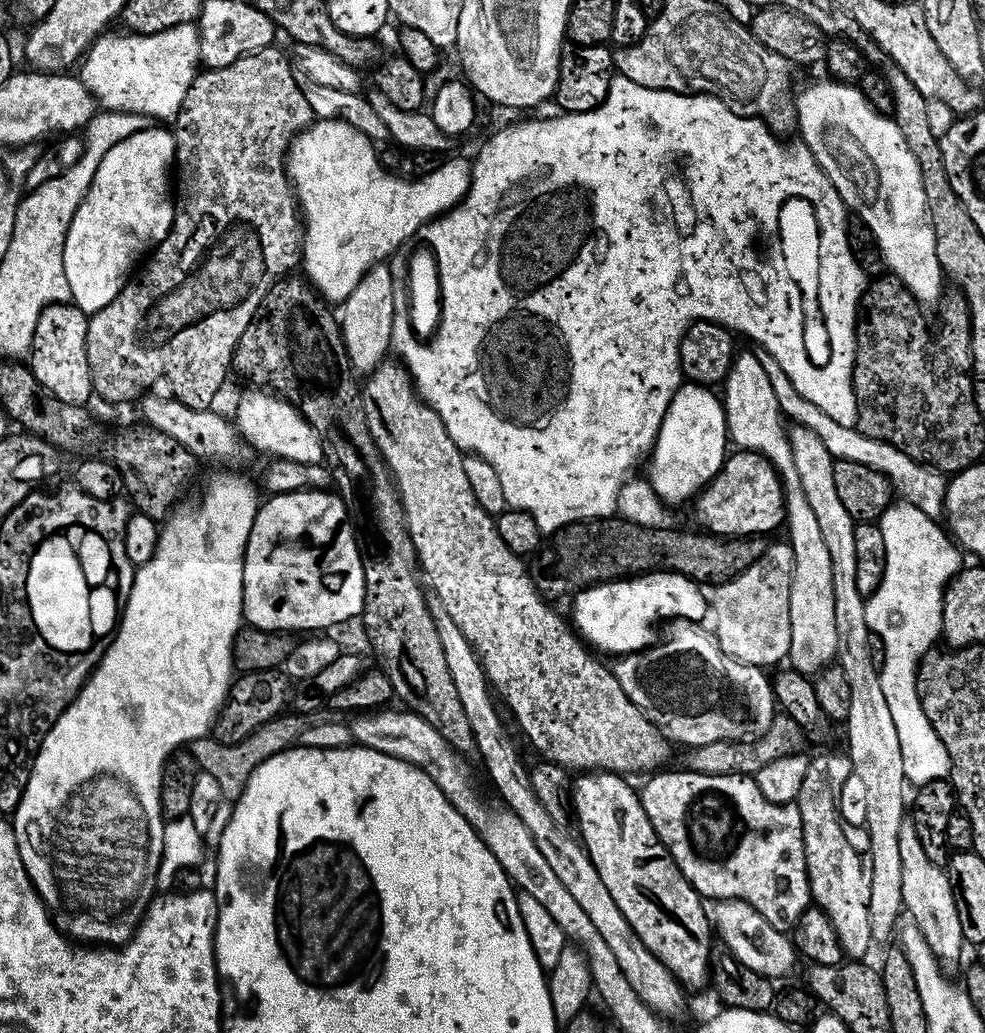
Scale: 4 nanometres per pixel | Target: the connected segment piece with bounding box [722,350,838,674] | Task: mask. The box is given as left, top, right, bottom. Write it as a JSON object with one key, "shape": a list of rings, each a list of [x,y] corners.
{"shape":[[[751,350],[737,351],[732,357],[732,363],[728,373],[722,381],[722,403],[724,417],[728,419],[728,435],[731,443],[737,449],[749,452],[760,452],[765,460],[772,463],[773,468],[780,473],[784,486],[784,515],[786,517],[786,529],[788,528],[787,543],[792,546],[794,554],[794,570],[792,571],[792,585],[790,586],[790,650],[788,660],[791,667],[805,674],[813,674],[819,668],[824,668],[828,663],[835,661],[836,647],[838,646],[838,631],[834,618],[834,583],[831,570],[830,553],[826,550],[825,539],[818,528],[818,521],[806,500],[802,486],[799,484],[798,472],[795,470],[794,457],[791,454],[791,442],[789,429],[786,427],[786,417],[780,411],[778,398],[774,394],[774,386],[766,373],[762,370],[761,363]]]}

